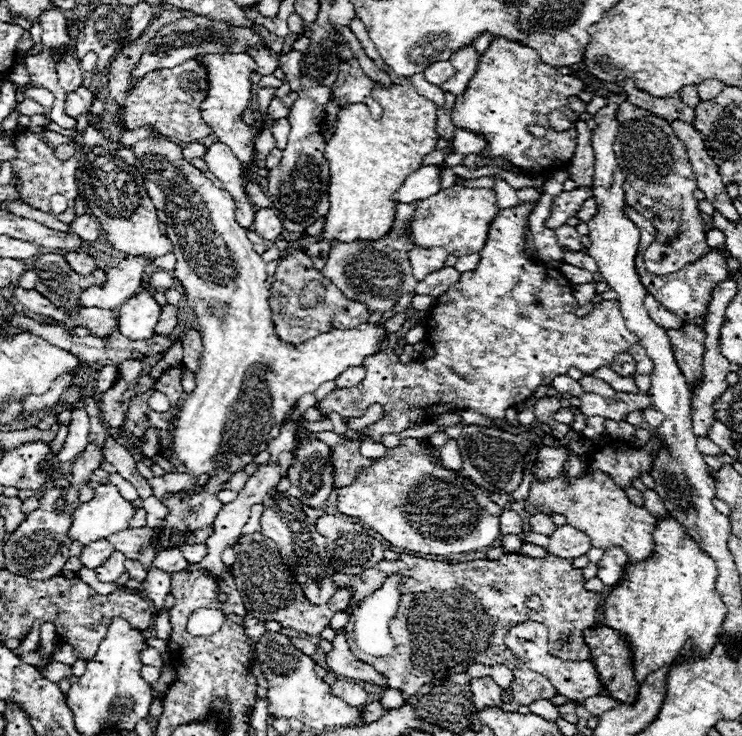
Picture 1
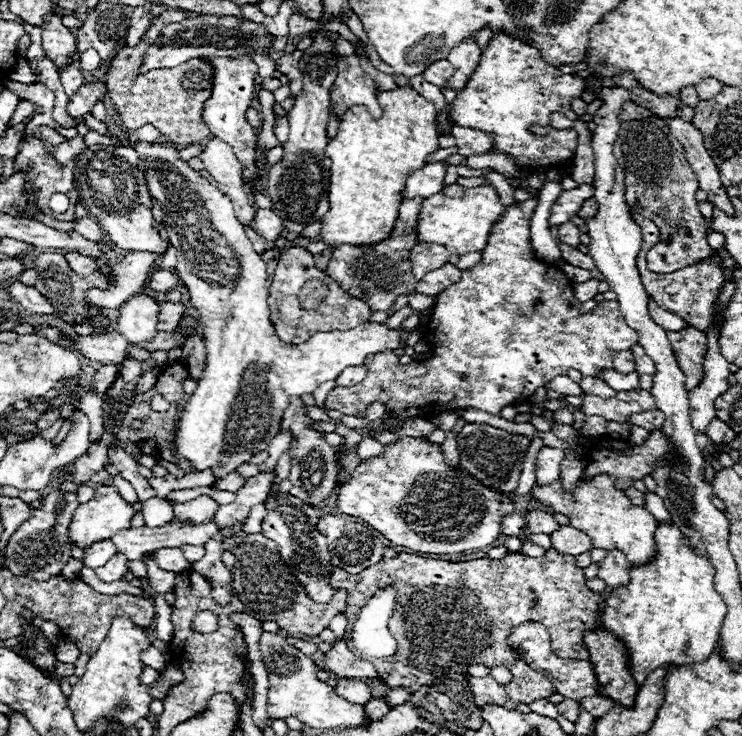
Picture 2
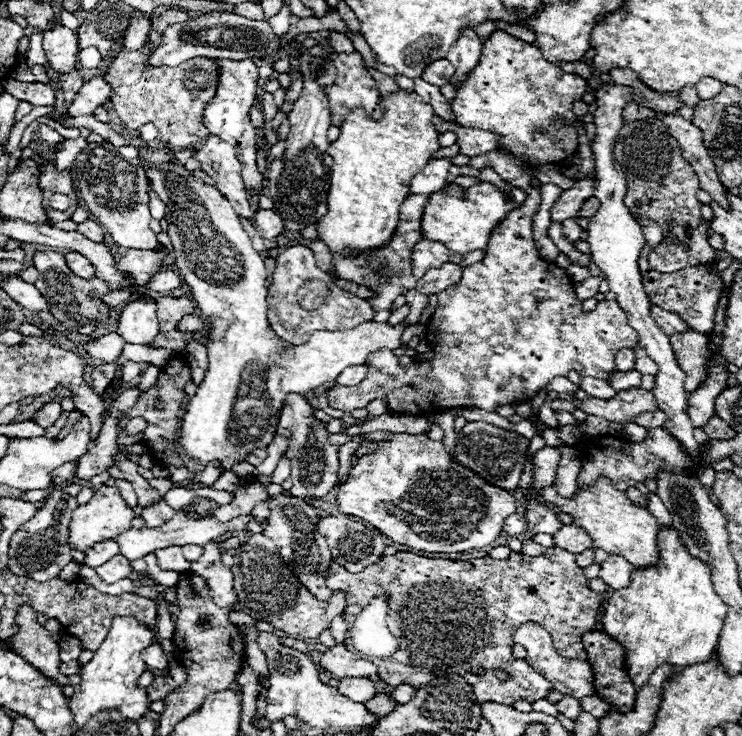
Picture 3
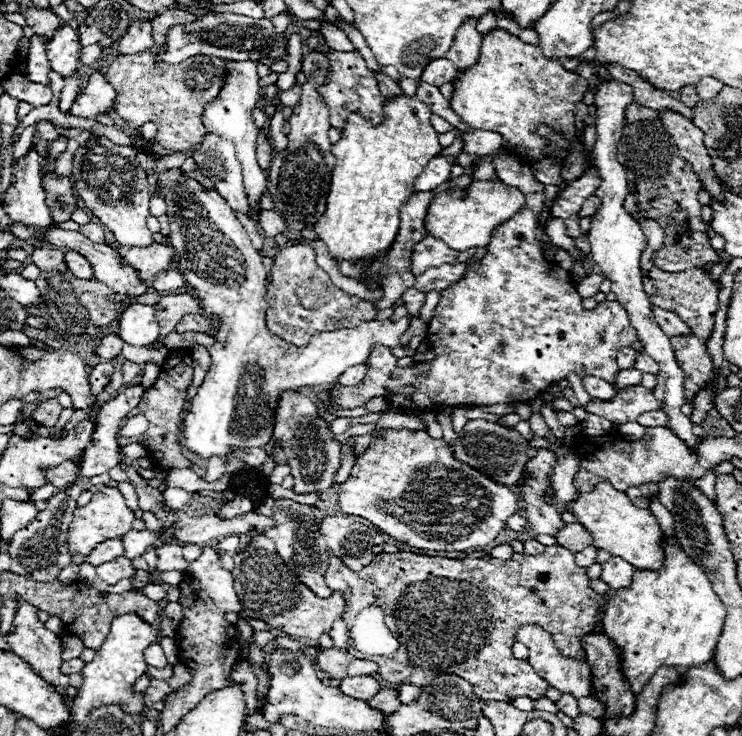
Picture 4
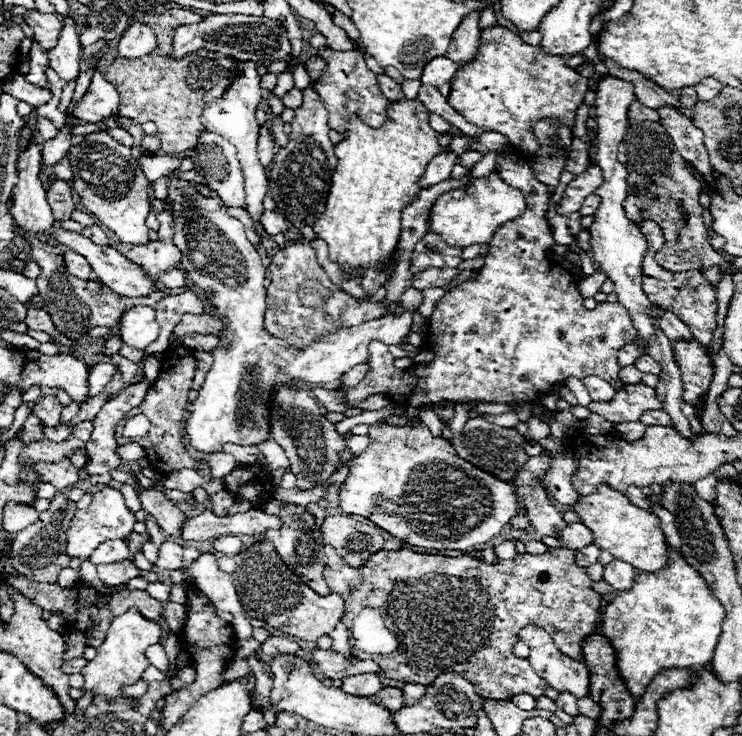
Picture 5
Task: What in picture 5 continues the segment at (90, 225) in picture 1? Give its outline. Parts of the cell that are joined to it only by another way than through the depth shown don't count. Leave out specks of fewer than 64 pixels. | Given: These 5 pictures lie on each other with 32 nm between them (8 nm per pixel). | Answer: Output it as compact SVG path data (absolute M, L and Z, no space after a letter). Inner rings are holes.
M90 226L90 228L84 228L84 232L82 232L86 238L90 238L94 244L98 244L98 246L110 246L112 244L112 240L104 234L104 230L100 228L100 226Z

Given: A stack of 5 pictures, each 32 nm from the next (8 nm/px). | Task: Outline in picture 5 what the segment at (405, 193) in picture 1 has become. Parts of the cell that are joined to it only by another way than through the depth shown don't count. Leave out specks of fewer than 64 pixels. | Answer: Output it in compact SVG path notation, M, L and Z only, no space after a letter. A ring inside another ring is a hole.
M444 148L444 152L438 154L434 160L430 160L430 164L426 166L426 174L422 176L420 186L422 186L422 188L428 188L428 186L432 186L432 184L438 184L438 182L450 178L450 172L452 172L452 168L454 168L456 164L458 164L458 154L448 152L448 150Z

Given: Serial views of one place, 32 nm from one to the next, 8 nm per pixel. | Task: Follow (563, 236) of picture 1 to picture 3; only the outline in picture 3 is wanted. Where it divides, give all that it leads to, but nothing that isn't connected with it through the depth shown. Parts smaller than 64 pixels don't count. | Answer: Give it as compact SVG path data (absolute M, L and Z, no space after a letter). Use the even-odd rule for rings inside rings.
M570 218L570 220L566 220L566 222L562 222L564 224L564 234L574 242L574 240L578 240L580 238L580 234L582 234L582 228L576 224L576 218Z

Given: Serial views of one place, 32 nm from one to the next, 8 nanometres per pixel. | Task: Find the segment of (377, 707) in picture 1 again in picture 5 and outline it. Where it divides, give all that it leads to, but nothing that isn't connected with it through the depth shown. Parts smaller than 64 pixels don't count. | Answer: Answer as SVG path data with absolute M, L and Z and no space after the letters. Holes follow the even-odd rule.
M386 686L382 688L378 694L372 696L378 704L390 708L390 710L400 710L404 706L404 698L402 698L402 690L400 688L392 688L392 686Z

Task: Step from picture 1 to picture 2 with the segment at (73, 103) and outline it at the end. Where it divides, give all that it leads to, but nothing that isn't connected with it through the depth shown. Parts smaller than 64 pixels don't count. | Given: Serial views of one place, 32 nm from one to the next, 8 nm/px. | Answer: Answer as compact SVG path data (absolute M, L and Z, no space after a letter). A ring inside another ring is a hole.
M90 82L84 84L68 102L68 114L72 118L90 114L92 108L96 106L96 102L100 102L104 96L108 94L108 86L104 82Z

